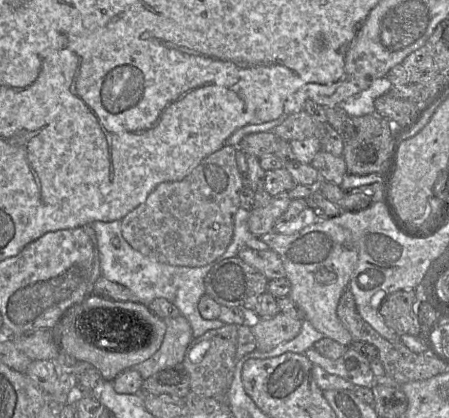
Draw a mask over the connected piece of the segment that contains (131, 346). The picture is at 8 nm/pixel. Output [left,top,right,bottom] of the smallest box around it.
[52,293,164,381]

